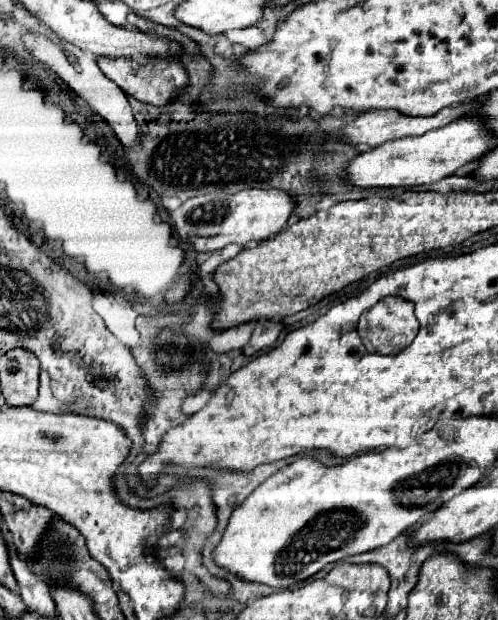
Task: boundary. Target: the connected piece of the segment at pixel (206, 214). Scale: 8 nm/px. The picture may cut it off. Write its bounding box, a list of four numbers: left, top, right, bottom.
[171,189,293,251]

